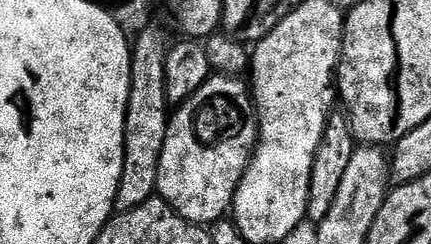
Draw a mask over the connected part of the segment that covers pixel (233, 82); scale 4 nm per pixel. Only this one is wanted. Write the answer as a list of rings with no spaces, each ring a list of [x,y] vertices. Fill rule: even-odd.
[[[216,73],[207,79],[207,83],[191,97],[188,102],[182,103],[179,110],[170,115],[167,124],[165,144],[161,148],[161,164],[157,172],[155,185],[158,197],[162,198],[174,208],[186,222],[193,222],[196,226],[206,227],[218,222],[232,209],[235,193],[243,179],[243,173],[251,162],[251,155],[259,141],[259,120],[253,105],[249,86],[242,77],[228,76]],[[199,122],[216,122],[219,126],[227,126],[216,138],[203,138],[199,135]]]

